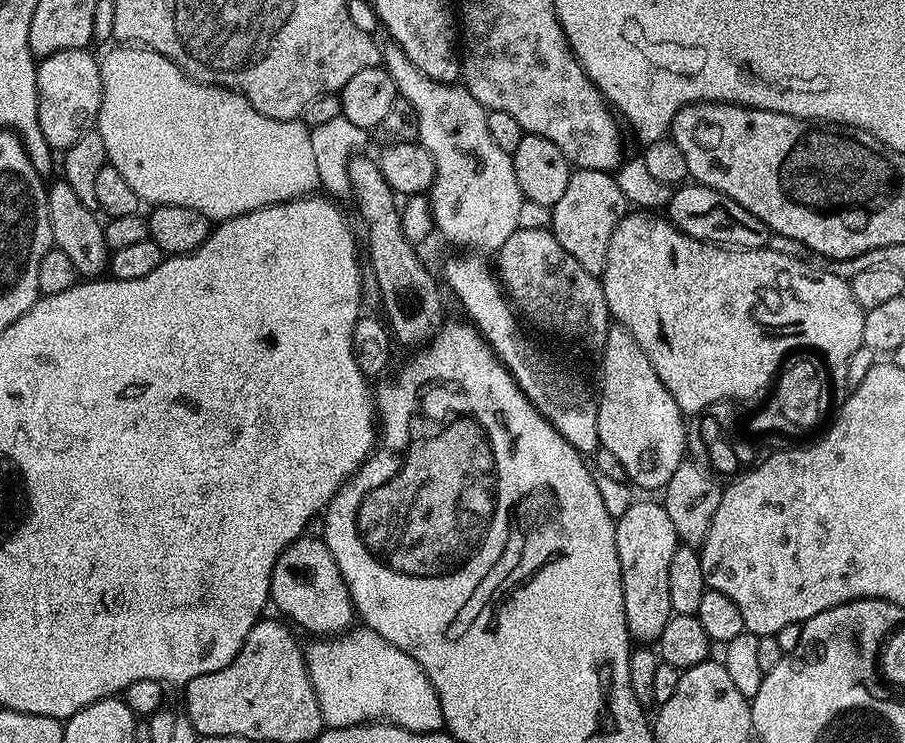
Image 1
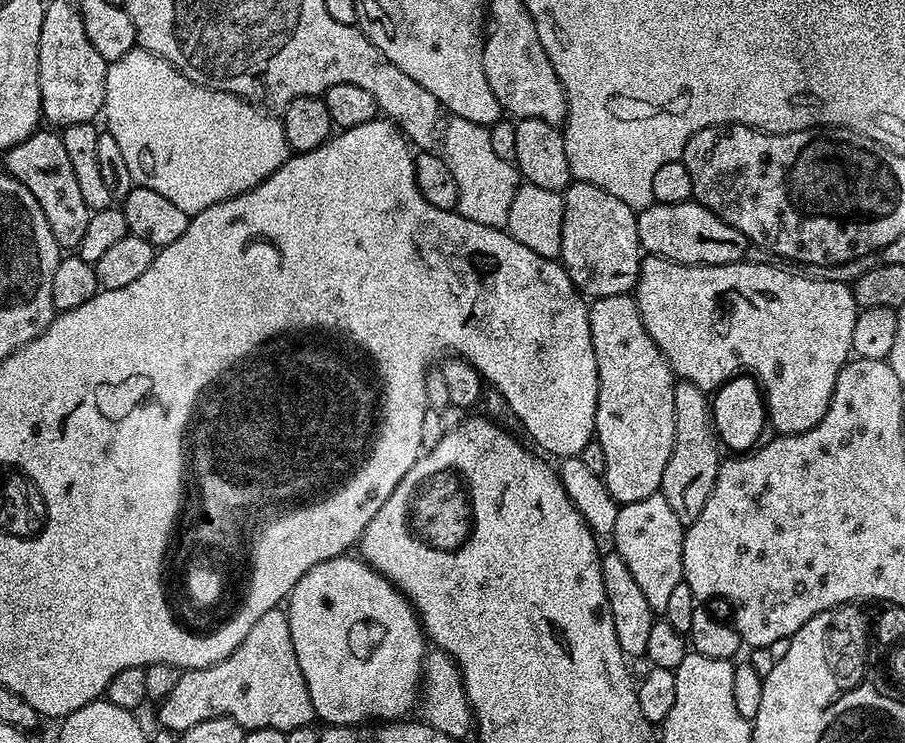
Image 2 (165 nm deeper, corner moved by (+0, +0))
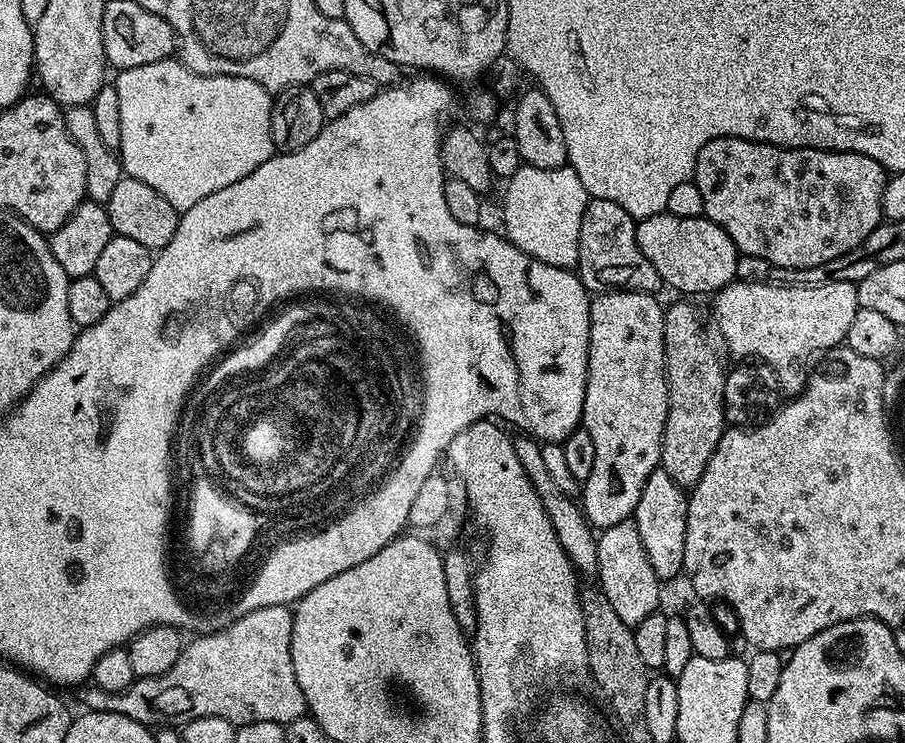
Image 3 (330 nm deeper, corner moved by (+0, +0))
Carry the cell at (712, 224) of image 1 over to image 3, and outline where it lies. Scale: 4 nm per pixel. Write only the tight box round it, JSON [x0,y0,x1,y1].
[636,214,738,294]

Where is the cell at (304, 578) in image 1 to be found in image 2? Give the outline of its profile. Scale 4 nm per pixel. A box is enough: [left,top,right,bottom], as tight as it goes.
[286,555,426,726]

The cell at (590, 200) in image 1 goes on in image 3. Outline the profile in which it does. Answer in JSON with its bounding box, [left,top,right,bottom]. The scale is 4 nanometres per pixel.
[575,199,662,293]

